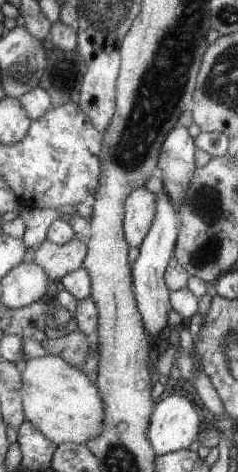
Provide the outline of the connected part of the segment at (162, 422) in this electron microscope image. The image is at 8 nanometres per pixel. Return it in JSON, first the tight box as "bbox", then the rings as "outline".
{"bbox":[146,395,200,455],"outline":[[[170,395],[158,401],[146,437],[157,455],[165,455],[189,448],[198,431],[200,417],[196,407],[186,397]]]}

